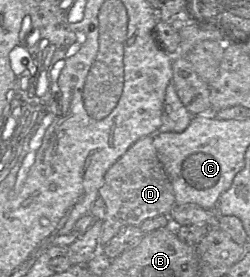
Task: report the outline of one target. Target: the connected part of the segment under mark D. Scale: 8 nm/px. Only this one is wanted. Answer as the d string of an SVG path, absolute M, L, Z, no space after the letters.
M153 136L136 141L106 172L99 189L105 203L105 217L100 235L100 250L118 231L126 226L139 226L147 219L169 215L175 205L172 185L164 171L155 147Z

